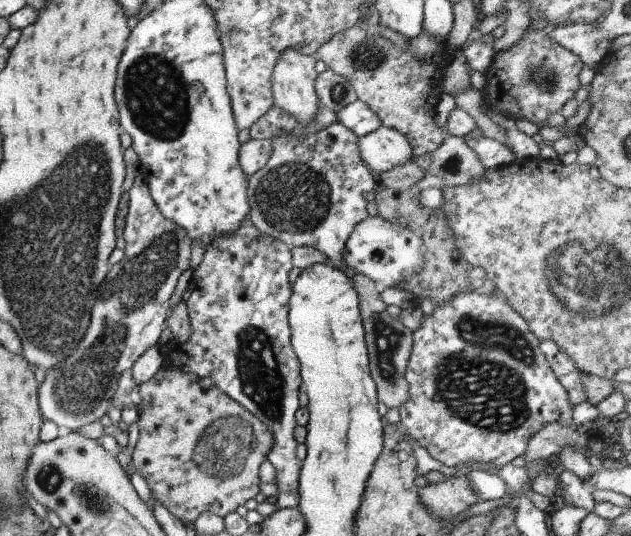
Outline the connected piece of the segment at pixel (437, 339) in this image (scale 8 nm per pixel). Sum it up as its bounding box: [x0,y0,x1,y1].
[397,288,573,468]

